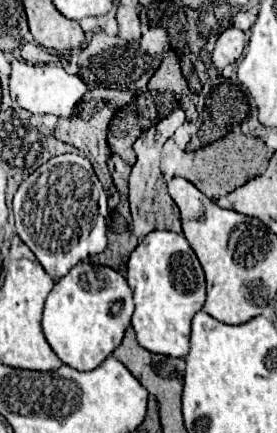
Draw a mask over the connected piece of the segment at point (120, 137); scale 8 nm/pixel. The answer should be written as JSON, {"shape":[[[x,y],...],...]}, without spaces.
{"shape":[[[135,96],[127,106],[123,106],[111,120],[109,124],[109,134],[107,142],[109,148],[119,154],[129,166],[135,164],[135,152],[133,152],[133,142],[139,138],[143,130],[151,126],[149,120],[149,110],[143,102],[141,96]]]}

